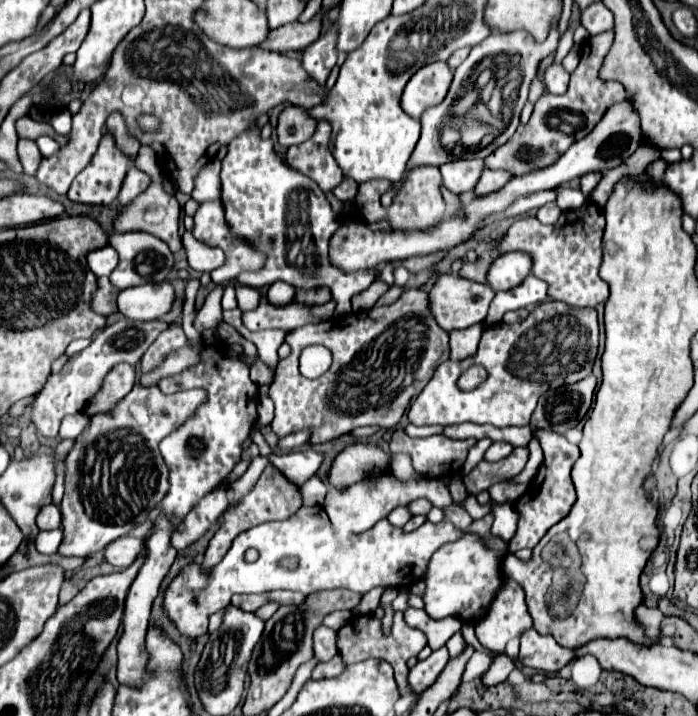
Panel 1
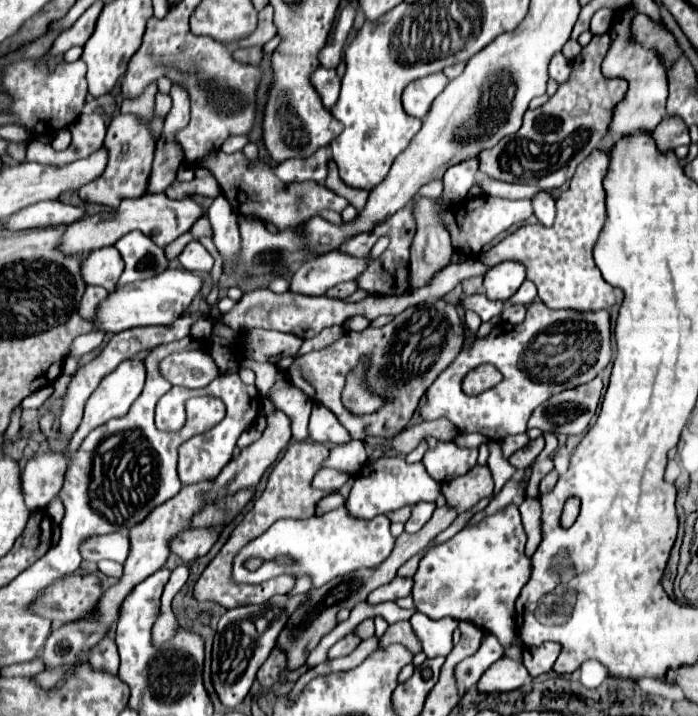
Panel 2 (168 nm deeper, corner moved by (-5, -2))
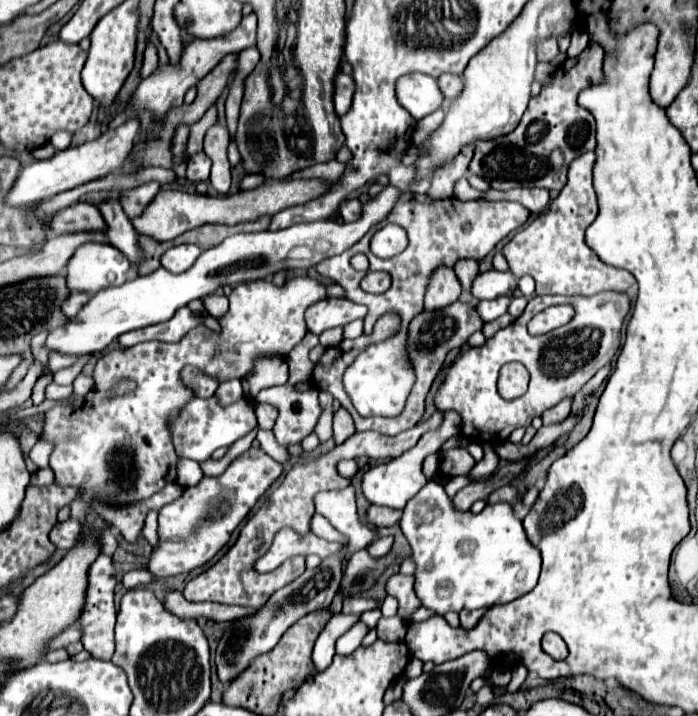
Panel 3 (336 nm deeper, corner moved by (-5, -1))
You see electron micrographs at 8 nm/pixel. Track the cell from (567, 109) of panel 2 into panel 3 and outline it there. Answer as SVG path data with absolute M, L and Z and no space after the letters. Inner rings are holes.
M589 44L589 46L581 52L581 56L577 56L577 58L573 58L573 60L567 58L567 60L555 70L551 84L545 84L545 86L541 88L541 92L531 98L531 102L529 102L529 106L527 106L527 110L525 110L519 126L517 126L511 134L505 134L503 138L493 138L491 142L475 142L475 154L473 154L473 160L471 160L471 166L469 166L471 174L483 178L483 180L489 182L495 190L503 190L503 192L505 192L505 190L511 190L511 188L521 188L521 186L539 186L539 188L547 188L547 190L561 190L561 188L565 186L565 182L567 182L567 168L569 168L571 160L577 158L579 154L585 154L585 152L589 152L589 150L595 150L595 118L593 118L585 108L579 108L579 106L577 106L577 94L579 94L581 90L593 86L593 84L599 84L599 82L603 80L603 68L601 68L601 66L603 66L603 50L601 50L599 44Z

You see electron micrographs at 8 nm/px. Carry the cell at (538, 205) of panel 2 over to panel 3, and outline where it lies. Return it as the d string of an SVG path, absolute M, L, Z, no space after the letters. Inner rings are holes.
M513 188L503 192L503 200L519 202L533 214L541 214L549 204L549 192L545 188Z

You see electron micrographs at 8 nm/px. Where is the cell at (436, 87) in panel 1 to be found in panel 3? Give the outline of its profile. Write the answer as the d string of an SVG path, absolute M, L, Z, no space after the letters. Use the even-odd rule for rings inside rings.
M407 74L401 76L395 84L395 94L399 104L415 118L421 120L427 114L441 108L443 94L437 86L437 80L427 74Z

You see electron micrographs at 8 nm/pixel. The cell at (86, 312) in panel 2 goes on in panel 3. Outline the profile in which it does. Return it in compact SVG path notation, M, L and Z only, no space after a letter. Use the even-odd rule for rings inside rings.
M75 292L75 294L67 296L67 302L63 302L63 314L73 318L87 304L87 300L89 300L89 296L81 294L81 292Z

